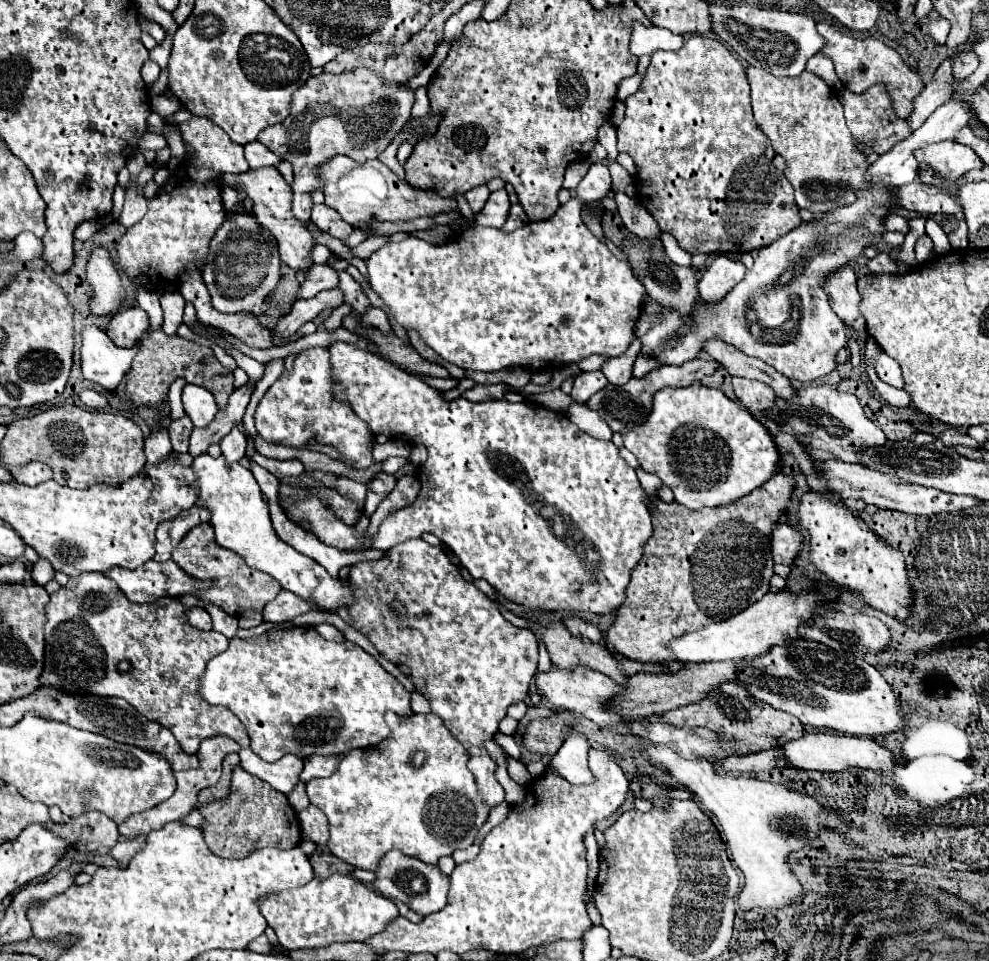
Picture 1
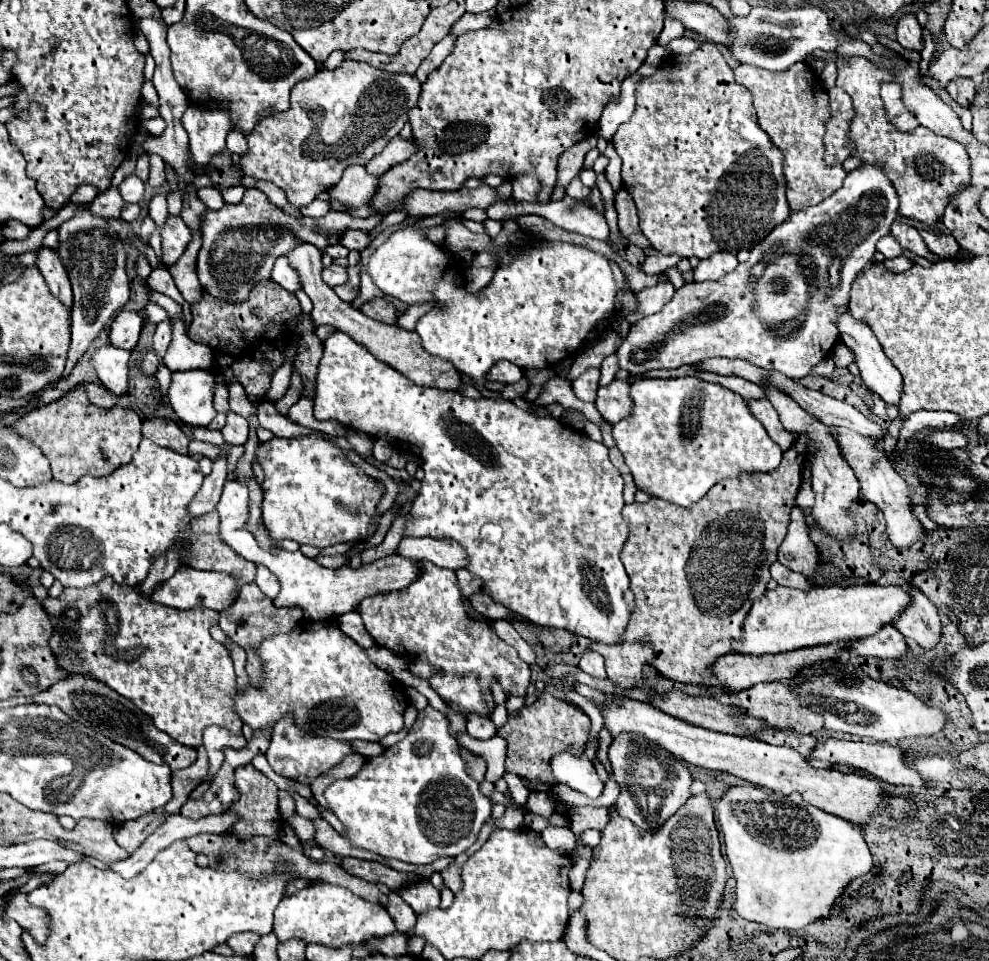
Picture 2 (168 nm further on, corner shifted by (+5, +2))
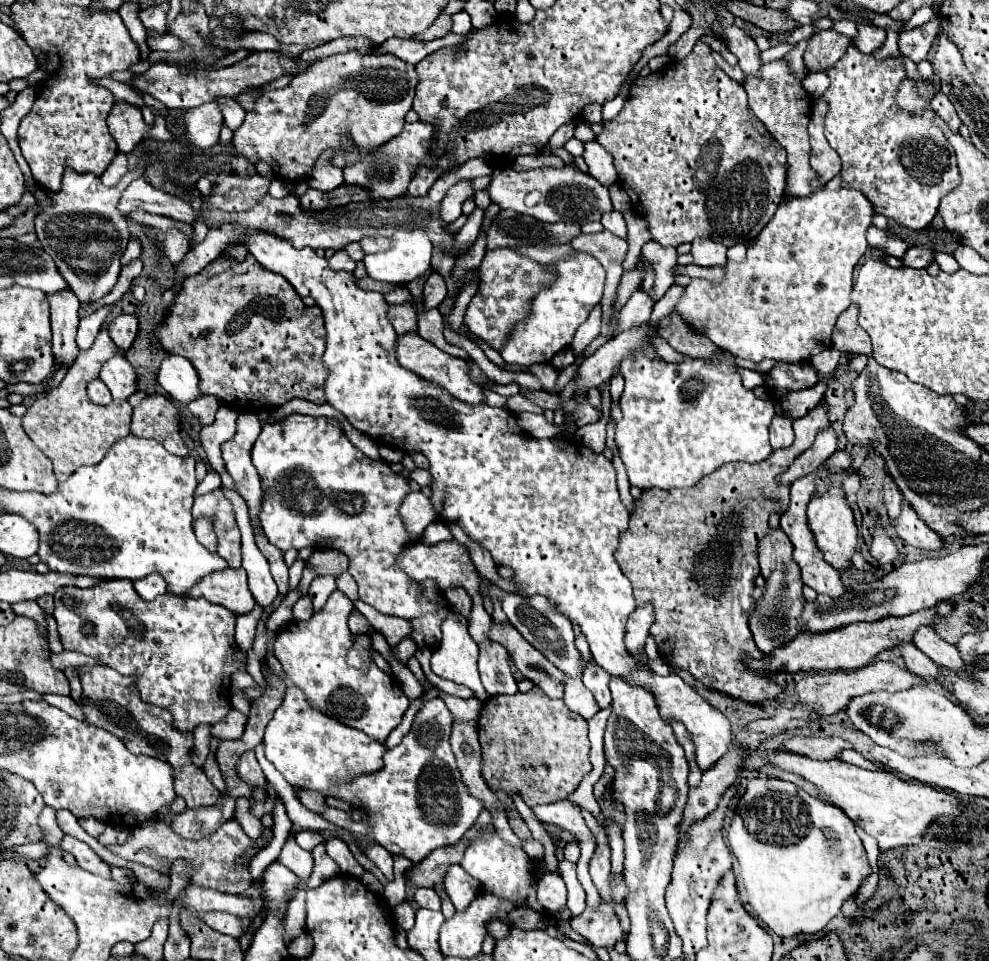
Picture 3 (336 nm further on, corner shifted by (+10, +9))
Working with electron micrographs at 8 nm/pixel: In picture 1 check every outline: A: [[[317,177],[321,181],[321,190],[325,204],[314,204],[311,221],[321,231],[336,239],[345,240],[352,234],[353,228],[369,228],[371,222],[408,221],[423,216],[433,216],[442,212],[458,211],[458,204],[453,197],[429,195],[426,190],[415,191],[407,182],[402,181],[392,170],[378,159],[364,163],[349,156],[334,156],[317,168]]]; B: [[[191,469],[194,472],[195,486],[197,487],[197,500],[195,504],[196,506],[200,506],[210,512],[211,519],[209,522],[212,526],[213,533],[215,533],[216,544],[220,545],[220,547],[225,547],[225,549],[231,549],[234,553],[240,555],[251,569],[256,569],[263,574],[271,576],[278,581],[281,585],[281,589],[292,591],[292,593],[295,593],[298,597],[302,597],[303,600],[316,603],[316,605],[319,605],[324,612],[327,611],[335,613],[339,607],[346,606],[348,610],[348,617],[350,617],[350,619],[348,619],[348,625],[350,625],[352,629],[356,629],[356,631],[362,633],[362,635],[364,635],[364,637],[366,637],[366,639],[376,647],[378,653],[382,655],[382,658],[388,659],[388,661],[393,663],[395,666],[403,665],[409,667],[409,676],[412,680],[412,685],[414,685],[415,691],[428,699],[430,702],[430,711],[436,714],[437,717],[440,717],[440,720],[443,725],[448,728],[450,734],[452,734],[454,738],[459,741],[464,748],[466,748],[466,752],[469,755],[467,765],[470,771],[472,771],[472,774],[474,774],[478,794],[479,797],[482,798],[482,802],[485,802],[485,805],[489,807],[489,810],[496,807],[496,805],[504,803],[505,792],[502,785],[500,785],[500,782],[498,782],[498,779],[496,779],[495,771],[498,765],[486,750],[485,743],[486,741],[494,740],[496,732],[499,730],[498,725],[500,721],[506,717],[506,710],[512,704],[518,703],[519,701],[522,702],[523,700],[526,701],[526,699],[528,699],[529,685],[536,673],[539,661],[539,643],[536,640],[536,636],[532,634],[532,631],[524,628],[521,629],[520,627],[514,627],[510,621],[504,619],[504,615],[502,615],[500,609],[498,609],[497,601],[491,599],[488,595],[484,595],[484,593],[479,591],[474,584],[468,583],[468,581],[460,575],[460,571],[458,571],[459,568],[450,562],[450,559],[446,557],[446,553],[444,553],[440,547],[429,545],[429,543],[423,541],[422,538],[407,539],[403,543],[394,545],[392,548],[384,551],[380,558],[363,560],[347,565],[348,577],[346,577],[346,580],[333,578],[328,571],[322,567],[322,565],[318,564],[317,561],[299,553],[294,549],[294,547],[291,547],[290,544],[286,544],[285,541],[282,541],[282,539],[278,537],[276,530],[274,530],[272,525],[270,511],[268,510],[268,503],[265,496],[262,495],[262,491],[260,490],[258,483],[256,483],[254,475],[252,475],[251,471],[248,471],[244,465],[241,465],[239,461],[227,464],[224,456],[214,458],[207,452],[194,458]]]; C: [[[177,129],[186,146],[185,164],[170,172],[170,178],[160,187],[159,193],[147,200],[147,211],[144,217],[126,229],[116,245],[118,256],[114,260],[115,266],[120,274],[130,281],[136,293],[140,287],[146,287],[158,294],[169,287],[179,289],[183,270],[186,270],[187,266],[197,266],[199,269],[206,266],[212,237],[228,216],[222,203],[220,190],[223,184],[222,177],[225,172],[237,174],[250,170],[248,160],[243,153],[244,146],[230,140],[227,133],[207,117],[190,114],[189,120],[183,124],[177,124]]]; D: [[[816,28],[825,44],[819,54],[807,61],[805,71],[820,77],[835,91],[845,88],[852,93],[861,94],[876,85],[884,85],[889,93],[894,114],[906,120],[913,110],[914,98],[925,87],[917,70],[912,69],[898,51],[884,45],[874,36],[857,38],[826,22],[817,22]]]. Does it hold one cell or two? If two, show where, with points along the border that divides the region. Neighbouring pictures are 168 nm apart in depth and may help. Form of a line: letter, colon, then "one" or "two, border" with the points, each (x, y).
A: two, border (325, 205), (333, 208), (353, 227)
B: two, border (347, 580), (352, 594), (352, 601), (347, 607)
C: one
D: two, border (819, 54), (832, 62), (843, 87)

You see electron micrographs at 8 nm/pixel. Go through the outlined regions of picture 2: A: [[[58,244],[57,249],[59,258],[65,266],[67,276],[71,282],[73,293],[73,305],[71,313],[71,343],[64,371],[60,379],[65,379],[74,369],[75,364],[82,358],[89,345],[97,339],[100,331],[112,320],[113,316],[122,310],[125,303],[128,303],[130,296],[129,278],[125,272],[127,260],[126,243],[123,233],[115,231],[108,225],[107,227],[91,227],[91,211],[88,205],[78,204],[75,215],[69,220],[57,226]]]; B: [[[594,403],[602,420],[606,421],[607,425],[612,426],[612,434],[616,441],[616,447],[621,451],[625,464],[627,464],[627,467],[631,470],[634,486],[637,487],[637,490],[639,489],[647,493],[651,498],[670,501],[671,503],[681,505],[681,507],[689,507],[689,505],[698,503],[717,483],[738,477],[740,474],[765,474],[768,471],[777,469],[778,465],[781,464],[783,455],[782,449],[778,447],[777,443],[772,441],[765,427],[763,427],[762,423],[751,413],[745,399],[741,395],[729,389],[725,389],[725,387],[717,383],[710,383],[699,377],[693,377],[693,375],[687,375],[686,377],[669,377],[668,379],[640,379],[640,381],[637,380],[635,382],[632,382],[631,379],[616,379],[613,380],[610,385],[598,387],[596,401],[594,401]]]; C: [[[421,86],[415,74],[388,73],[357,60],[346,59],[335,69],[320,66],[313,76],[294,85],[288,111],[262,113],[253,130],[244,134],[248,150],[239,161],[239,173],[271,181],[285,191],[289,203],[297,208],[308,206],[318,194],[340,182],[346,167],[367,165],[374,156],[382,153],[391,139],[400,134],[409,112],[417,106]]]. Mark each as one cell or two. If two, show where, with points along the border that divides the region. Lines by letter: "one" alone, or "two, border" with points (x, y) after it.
A: one
B: two, border (632, 382), (629, 388), (632, 408), (624, 419), (611, 425)
C: one

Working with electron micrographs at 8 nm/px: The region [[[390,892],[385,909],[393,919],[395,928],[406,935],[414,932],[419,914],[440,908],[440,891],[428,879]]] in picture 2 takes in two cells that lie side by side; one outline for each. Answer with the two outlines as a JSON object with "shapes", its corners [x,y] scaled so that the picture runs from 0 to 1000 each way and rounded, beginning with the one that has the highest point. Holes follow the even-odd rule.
{"shapes":[[[[433,915],[408,925],[402,925],[400,930],[403,930],[416,943],[422,953],[430,948],[445,945],[445,927]]],[[[397,927],[394,928],[391,942],[389,943],[390,948],[392,948],[399,960],[399,966],[404,971],[417,972],[422,960],[422,951],[403,930]]]]}

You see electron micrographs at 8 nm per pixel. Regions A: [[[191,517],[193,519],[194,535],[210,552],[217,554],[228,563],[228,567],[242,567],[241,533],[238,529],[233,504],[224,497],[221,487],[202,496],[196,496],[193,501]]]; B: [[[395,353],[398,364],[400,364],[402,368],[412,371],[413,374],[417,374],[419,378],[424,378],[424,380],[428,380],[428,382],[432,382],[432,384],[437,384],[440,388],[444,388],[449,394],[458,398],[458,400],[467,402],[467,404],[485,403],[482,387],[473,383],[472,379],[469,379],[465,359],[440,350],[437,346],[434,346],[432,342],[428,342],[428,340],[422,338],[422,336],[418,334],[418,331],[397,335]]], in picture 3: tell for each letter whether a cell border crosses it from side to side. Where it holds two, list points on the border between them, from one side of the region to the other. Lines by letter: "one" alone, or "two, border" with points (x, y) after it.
A: two, border (193, 520), (208, 518), (211, 521), (217, 550)
B: one

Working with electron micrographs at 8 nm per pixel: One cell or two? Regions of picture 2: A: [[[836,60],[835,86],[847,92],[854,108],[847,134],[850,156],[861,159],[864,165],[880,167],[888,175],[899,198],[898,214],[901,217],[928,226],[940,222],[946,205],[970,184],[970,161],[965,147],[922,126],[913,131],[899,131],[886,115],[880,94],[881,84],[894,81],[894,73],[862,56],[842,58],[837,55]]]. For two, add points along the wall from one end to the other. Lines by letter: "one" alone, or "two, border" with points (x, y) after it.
A: one

